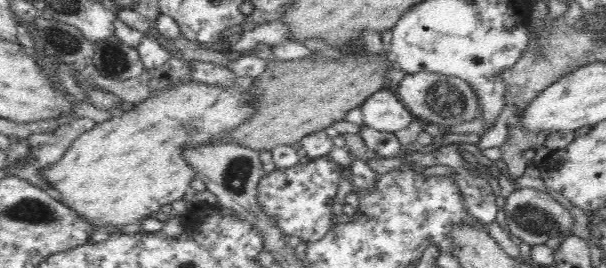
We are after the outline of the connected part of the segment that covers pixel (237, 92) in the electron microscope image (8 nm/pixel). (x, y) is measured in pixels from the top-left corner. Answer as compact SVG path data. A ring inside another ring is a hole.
M237 77L236 86L224 87L207 85L203 82L187 82L170 88L159 90L154 96L139 102L125 113L113 115L108 120L99 122L93 129L81 133L61 161L51 167L40 169L40 175L46 179L51 188L49 195L55 196L59 202L81 214L95 229L109 225L124 226L149 217L151 213L159 211L162 205L183 199L191 190L191 182L195 179L195 170L185 160L183 151L189 146L191 149L199 145L213 145L221 137L225 137L241 125L245 119L253 117L257 108L253 106L251 82L255 78Z

